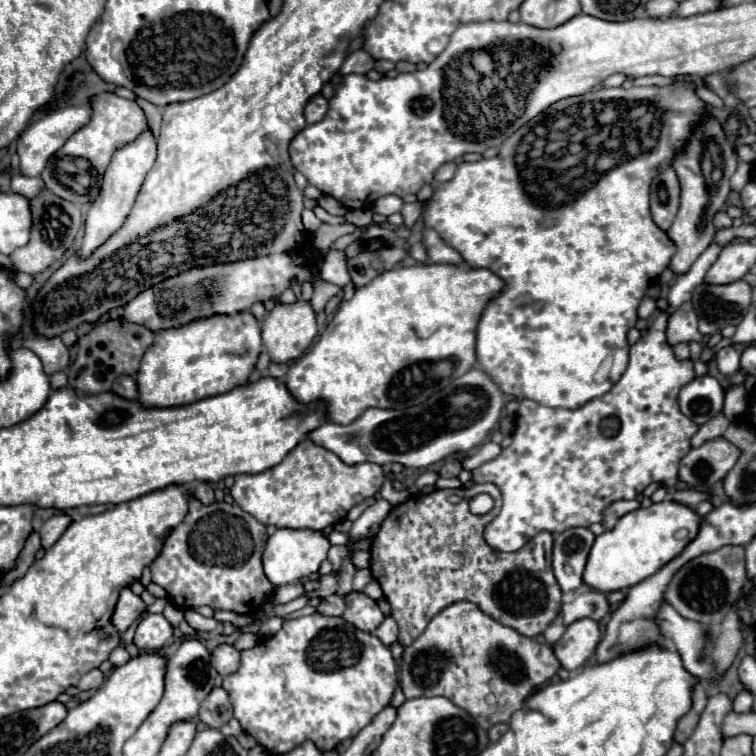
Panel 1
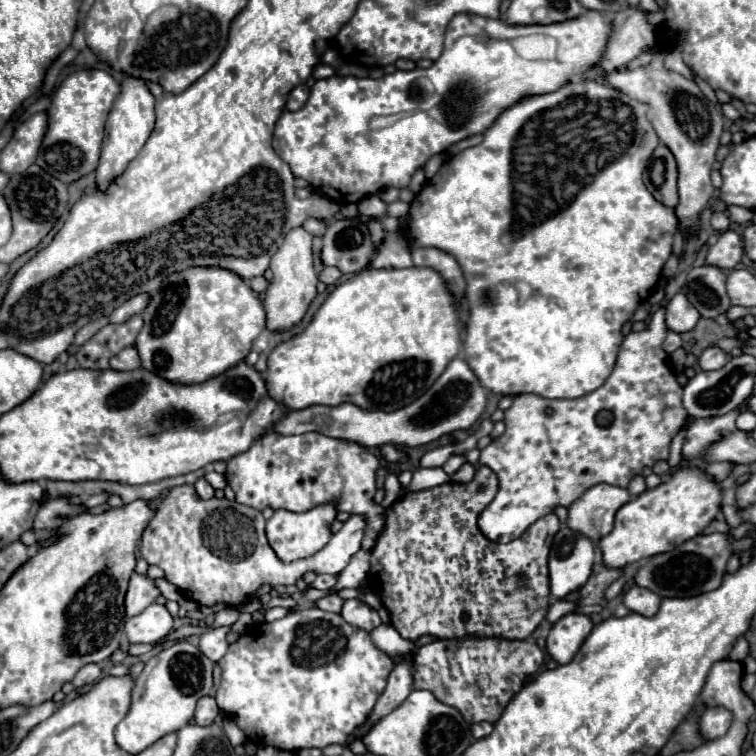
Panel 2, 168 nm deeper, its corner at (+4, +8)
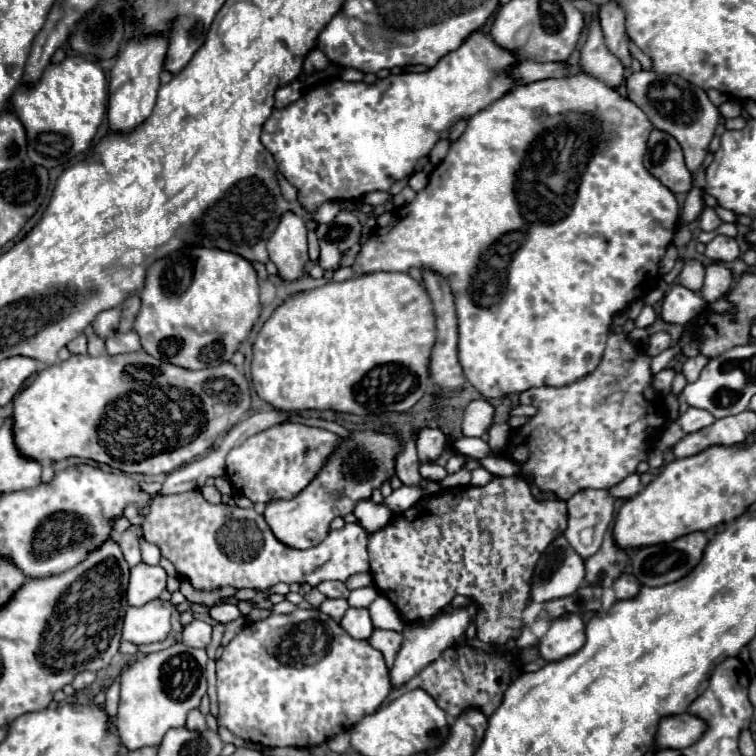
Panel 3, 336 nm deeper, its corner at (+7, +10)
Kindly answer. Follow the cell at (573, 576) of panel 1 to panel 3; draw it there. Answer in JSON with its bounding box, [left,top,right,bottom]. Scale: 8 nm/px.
[531,536,585,602]

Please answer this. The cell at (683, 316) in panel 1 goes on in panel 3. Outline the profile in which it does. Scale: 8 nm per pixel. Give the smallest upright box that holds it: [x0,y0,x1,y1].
[661,284,707,326]

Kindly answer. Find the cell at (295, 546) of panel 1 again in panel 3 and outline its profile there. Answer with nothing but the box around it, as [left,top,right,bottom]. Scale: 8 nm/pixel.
[265,432,399,550]

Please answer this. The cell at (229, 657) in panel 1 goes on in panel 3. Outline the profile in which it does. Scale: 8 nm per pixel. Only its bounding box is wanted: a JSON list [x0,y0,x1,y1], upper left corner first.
[183,620,211,648]

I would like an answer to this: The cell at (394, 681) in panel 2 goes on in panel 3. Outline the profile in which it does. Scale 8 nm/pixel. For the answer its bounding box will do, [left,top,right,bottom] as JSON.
[389,602,477,688]

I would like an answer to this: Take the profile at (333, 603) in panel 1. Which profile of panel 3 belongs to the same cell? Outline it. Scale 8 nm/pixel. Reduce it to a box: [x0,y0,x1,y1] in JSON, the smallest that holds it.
[319,598,349,620]

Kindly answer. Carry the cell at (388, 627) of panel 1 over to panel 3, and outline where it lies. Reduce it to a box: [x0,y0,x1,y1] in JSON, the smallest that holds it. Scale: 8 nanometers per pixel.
[369,630,403,668]

